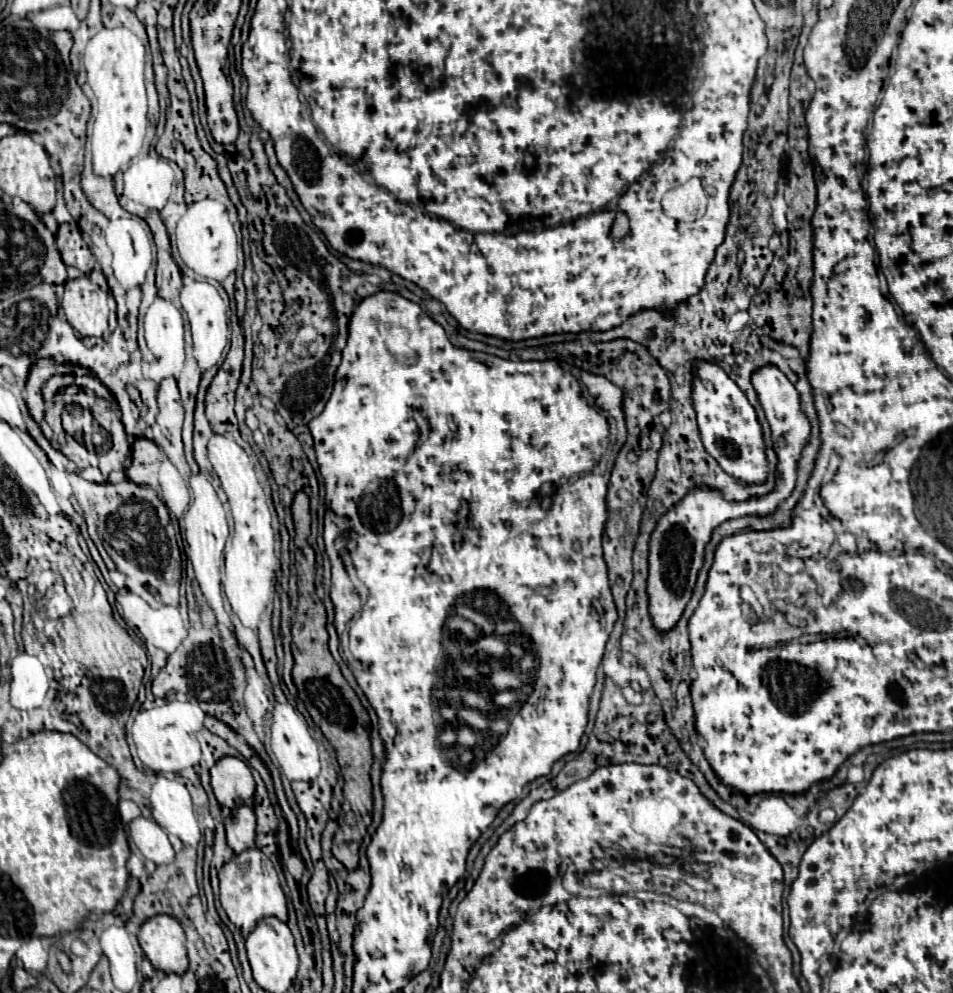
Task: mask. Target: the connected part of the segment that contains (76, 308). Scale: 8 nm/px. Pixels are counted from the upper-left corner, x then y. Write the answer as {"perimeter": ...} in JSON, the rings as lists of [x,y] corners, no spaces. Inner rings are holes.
{"perimeter":[[[88,276],[66,280],[62,308],[80,336],[102,336],[108,330],[108,294]]]}

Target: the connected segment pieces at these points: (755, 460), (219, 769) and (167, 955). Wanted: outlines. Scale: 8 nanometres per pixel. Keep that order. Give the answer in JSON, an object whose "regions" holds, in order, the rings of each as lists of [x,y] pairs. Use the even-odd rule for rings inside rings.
{"regions":[[[[696,362],[696,376],[698,378],[694,382],[692,400],[706,452],[738,484],[764,484],[768,480],[768,458],[764,452],[766,446],[762,438],[762,426],[754,406],[720,366],[712,362]]],[[[234,756],[220,758],[210,768],[210,784],[220,806],[236,810],[236,806],[252,802],[254,778],[244,760]]],[[[168,914],[148,918],[138,932],[138,942],[154,968],[184,974],[188,968],[186,936],[180,922]]]]}

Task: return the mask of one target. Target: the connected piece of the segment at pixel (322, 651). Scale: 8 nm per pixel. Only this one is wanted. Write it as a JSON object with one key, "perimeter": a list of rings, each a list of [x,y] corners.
{"perimeter":[[[300,490],[296,492],[292,500],[292,516],[294,516],[294,544],[296,544],[296,566],[298,566],[298,608],[294,616],[292,626],[292,654],[294,654],[294,670],[292,670],[292,680],[298,688],[298,696],[304,702],[308,714],[312,720],[320,726],[322,734],[326,740],[336,748],[338,754],[338,764],[342,768],[344,778],[342,811],[345,814],[352,811],[359,817],[364,816],[364,820],[370,820],[372,812],[372,794],[370,794],[370,780],[368,780],[368,770],[372,766],[372,752],[370,752],[370,736],[368,736],[368,726],[370,726],[370,716],[360,704],[356,692],[350,688],[350,684],[344,680],[338,664],[334,662],[330,650],[328,650],[328,632],[326,632],[326,614],[322,602],[314,594],[314,568],[306,570],[302,566],[314,566],[314,550],[308,546],[308,536],[310,536],[310,506],[308,506],[308,496]]]}

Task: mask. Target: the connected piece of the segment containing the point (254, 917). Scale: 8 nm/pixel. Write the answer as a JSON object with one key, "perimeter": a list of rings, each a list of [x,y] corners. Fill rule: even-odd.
{"perimeter":[[[248,848],[240,854],[236,854],[230,862],[226,862],[220,872],[220,904],[228,918],[242,930],[242,934],[248,934],[252,926],[264,916],[276,916],[280,920],[288,920],[286,910],[286,896],[280,888],[278,874],[266,854],[262,854],[258,848]]]}

